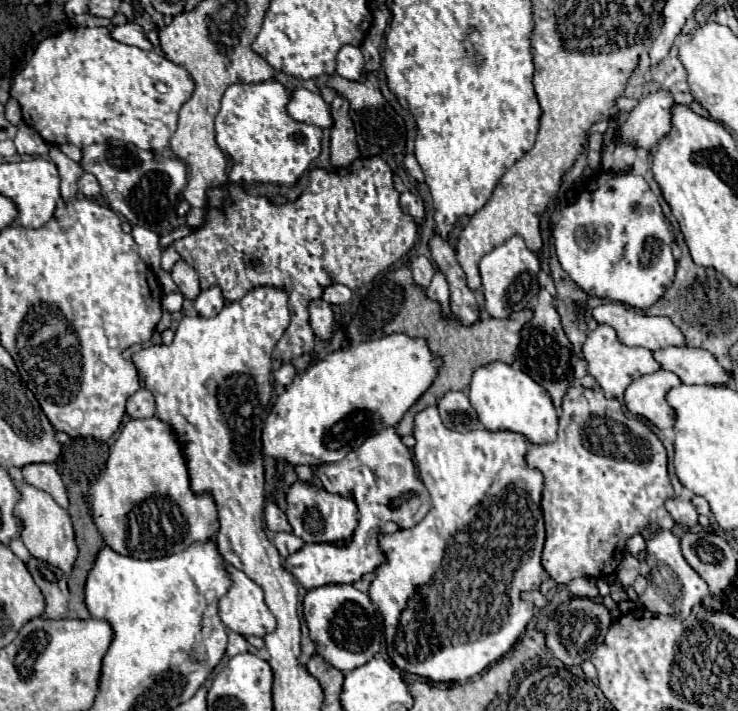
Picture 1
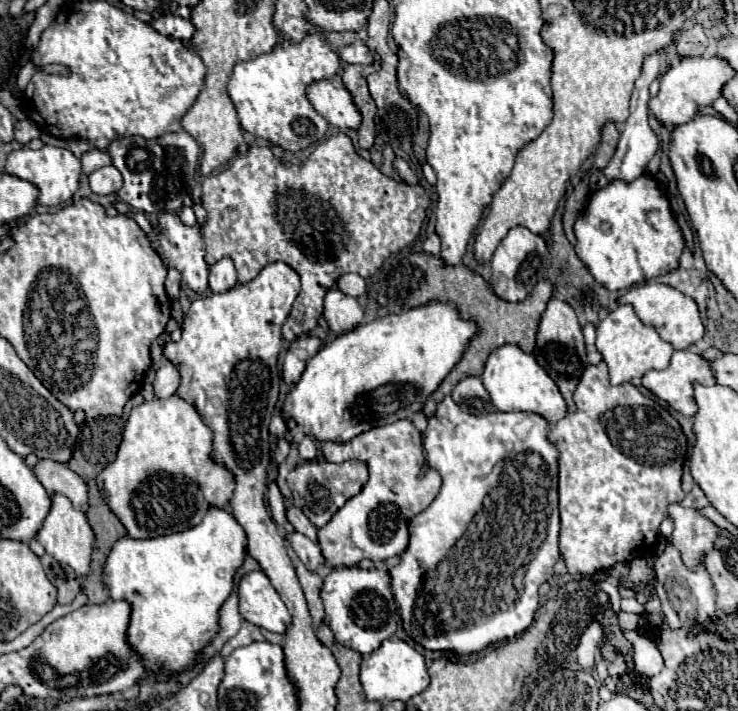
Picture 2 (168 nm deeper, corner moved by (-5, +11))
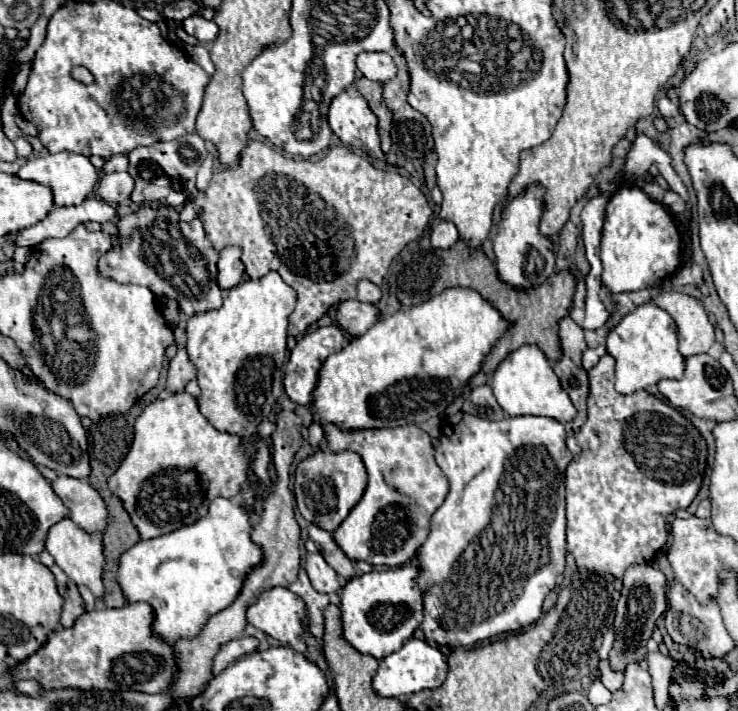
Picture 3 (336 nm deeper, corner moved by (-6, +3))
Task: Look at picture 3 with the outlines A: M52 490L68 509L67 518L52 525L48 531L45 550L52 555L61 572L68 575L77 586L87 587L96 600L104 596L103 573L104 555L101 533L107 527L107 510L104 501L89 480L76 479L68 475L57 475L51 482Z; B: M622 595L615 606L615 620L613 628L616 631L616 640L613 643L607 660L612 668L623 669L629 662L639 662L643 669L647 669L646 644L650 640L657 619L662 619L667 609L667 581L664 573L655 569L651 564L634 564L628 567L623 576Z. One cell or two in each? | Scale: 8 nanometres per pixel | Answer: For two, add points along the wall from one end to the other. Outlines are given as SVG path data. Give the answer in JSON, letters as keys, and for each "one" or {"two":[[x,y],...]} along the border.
{"A":{"two":[[67,518],[70,517],[81,528],[90,533],[100,533]]},"B":"one"}

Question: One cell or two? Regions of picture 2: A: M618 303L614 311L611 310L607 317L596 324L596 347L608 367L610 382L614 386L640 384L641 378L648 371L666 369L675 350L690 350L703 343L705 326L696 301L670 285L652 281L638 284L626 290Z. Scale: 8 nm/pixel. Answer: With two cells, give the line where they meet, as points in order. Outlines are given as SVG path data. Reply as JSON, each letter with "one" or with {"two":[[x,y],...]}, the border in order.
{"A":{"two":[[619,304],[628,303],[644,323],[650,324],[675,349]]}}

